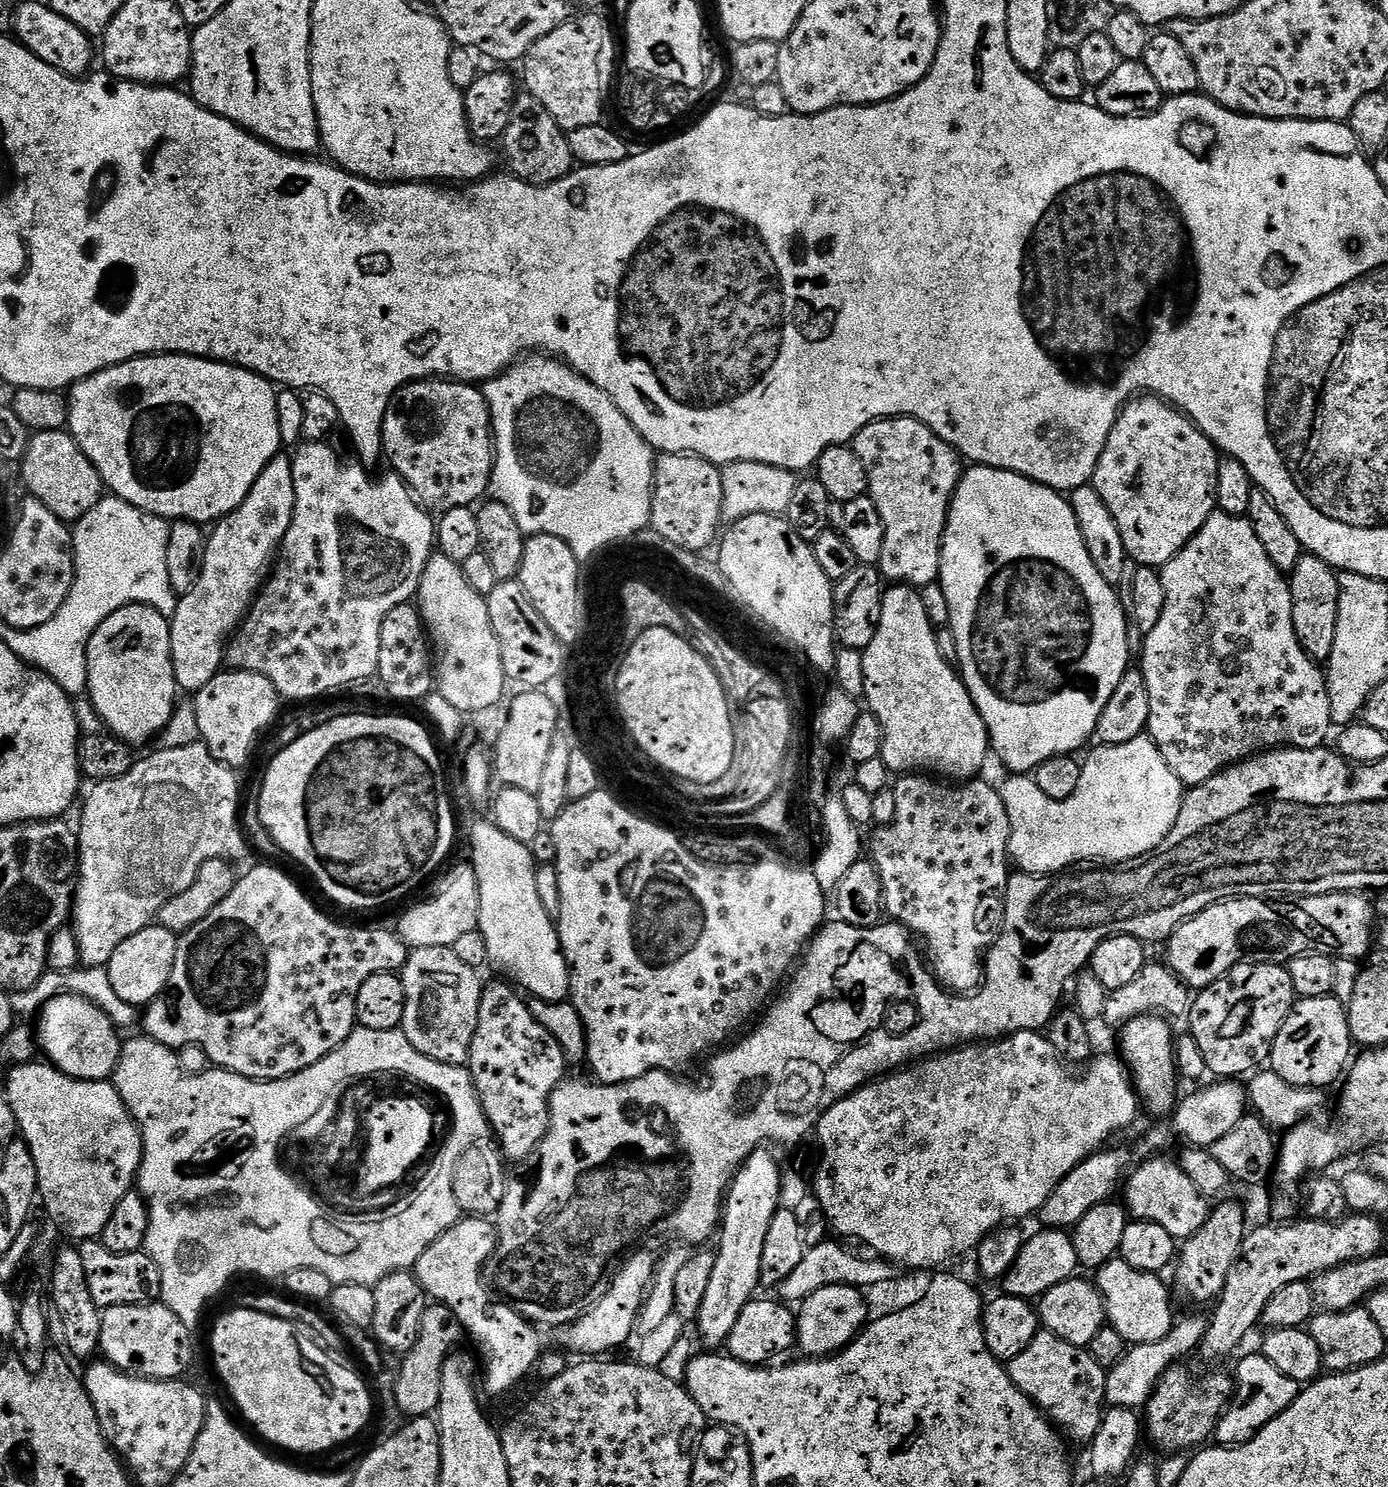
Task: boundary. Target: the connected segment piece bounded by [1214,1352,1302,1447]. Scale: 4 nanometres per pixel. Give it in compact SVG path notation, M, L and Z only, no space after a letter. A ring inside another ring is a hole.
M1260 1352L1244 1357L1234 1374L1236 1389L1232 1403L1221 1416L1214 1433L1215 1441L1223 1447L1236 1447L1252 1440L1261 1429L1293 1404L1302 1387L1286 1374L1279 1373Z

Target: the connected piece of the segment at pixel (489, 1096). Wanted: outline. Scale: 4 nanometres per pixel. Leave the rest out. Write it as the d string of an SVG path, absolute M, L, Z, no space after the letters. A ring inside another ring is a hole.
M484 984L478 1030L466 1067L476 1084L491 1135L498 1141L500 1152L511 1161L527 1156L529 1159L544 1141L550 1125L552 1094L566 1080L566 1053L554 1034L534 1018L529 1001L508 984Z

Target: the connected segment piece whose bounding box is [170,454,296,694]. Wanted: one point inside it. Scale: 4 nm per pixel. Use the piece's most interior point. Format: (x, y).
(241, 551)

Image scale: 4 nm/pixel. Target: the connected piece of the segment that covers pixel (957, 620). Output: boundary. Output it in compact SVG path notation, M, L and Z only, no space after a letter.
M972 466L961 475L960 485L956 488L956 493L952 499L952 505L948 511L948 525L944 531L944 546L942 548L942 562L940 563L940 579L938 588L944 591L944 604L948 607L948 620L952 623L952 636L956 639L956 656L960 659L958 663L958 671L964 681L964 685L968 687L968 692L972 695L972 700L976 704L976 709L980 711L980 717L984 719L984 724L988 728L988 739L991 747L998 755L1004 759L1004 764L1012 774L1032 774L1036 769L1041 768L1047 760L1053 760L1056 756L1072 756L1083 746L1089 739L1095 737L1098 720L1102 718L1102 712L1106 710L1106 706L1110 702L1110 698L1114 698L1114 690L1118 690L1118 682L1122 682L1122 678L1128 673L1130 661L1128 661L1128 628L1130 632L1130 616L1120 605L1120 600L1116 597L1117 589L1113 585L1106 582L1106 578L1102 578L1102 574L1098 574L1098 566L1094 566L1094 558L1090 558L1090 550L1086 548L1086 542L1082 536L1082 530L1078 526L1078 518L1074 514L1071 503L1061 493L1054 488L1048 488L1045 484L1035 484L1032 480L1027 480L1025 476L1020 476L1016 472L1007 472L1001 468L985 468L983 466Z

